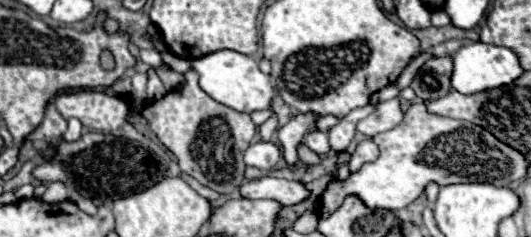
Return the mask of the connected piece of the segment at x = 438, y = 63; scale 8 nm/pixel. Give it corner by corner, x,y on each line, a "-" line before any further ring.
434,56
414,76
410,88
422,100
436,100
448,94
448,78
452,74
452,56

